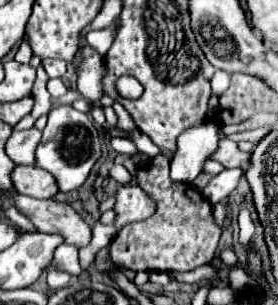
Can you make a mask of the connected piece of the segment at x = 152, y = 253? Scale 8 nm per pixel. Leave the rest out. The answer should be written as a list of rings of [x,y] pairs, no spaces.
[[[163,153],[149,159],[149,165],[139,167],[135,179],[139,185],[157,185],[157,211],[151,219],[131,223],[115,235],[113,243],[109,245],[115,265],[131,271],[173,273],[191,271],[199,265],[211,263],[223,233],[215,223],[211,203],[207,203],[207,199],[203,199],[203,195],[191,185],[173,181],[169,177],[169,159]]]

